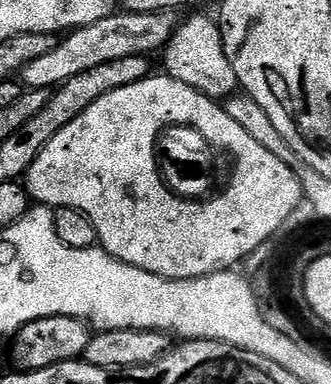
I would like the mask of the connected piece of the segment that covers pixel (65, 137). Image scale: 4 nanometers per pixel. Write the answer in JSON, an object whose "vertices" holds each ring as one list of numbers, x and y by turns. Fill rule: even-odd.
{"vertices":[[150,76,135,84,127,84,127,88,115,88,115,92,107,92,95,100,91,108,71,120,71,124,60,130,45,145,43,152,39,152,27,175,27,189,34,203,84,212,87,220,95,224,100,249,113,258,161,278,204,278,207,274,228,271,236,267,233,266,236,262,237,265,244,263,248,254,262,249,269,242,270,231,285,218,290,206,302,205,301,180,294,167,267,152,259,140,251,140,247,131,227,116,218,99,209,98,174,78,160,77],[164,122,193,122,193,126,205,130,213,142,228,147,236,171,233,189,208,205,185,205,166,194,157,174,153,174,153,134,157,134,157,126]]}

